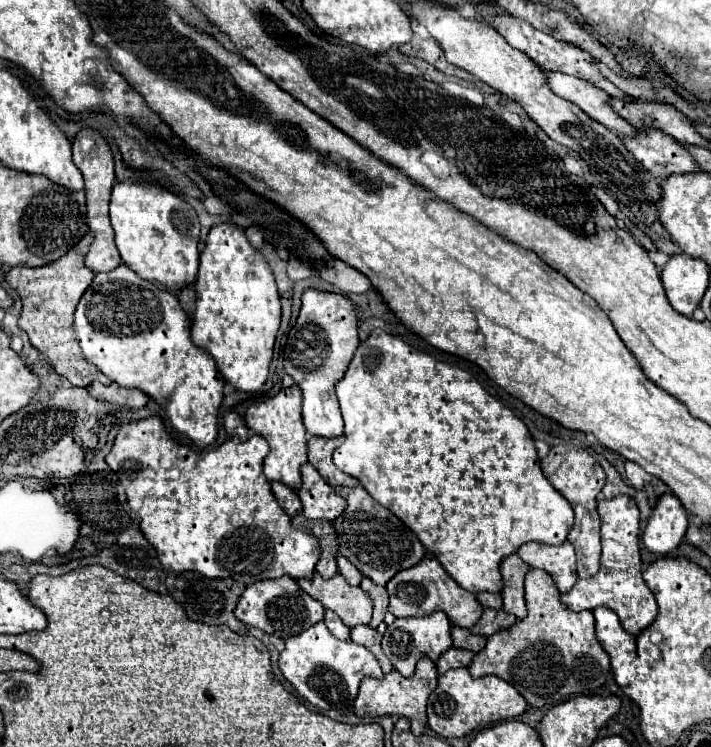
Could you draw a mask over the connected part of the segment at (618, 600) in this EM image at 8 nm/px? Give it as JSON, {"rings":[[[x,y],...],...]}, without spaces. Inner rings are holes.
{"rings":[[[617,495],[613,499],[601,499],[597,503],[601,517],[601,569],[591,579],[579,579],[575,587],[561,595],[561,601],[571,611],[607,607],[619,615],[623,629],[631,635],[639,635],[657,619],[657,601],[641,577],[639,557],[639,509],[629,495]]]}

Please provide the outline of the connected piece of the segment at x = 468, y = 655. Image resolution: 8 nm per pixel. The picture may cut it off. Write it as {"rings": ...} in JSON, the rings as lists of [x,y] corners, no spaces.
{"rings":[[[451,647],[449,651],[445,651],[445,653],[437,659],[437,671],[439,671],[439,675],[443,675],[443,673],[447,673],[449,669],[469,667],[471,659],[473,659],[473,653],[471,653],[471,651],[461,651],[461,649]]]}

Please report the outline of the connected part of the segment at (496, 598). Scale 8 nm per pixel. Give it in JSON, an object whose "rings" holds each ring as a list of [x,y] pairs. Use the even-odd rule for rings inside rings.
{"rings":[[[477,593],[475,595],[483,607],[491,609],[501,609],[501,595],[499,593]]]}

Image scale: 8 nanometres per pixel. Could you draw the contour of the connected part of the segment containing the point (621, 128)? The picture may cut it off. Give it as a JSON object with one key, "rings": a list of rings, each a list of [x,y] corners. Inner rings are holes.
{"rings":[[[541,69],[541,71],[545,75],[547,85],[551,87],[551,91],[555,91],[559,97],[575,103],[577,107],[581,107],[597,123],[605,125],[607,129],[611,129],[611,131],[615,131],[619,135],[635,133],[635,127],[631,127],[623,117],[619,117],[609,107],[607,93],[597,89],[593,83],[585,83],[579,77],[565,75],[561,71],[547,71],[547,69]]]}

